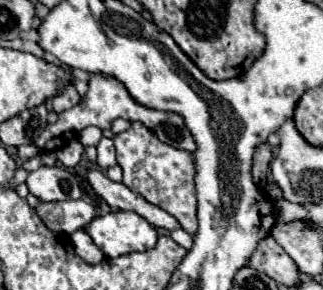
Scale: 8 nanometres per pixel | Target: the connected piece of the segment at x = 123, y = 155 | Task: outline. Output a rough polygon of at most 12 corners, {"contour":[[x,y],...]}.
{"contour":[[141,123],[115,135],[123,183],[197,233],[193,155]]}

